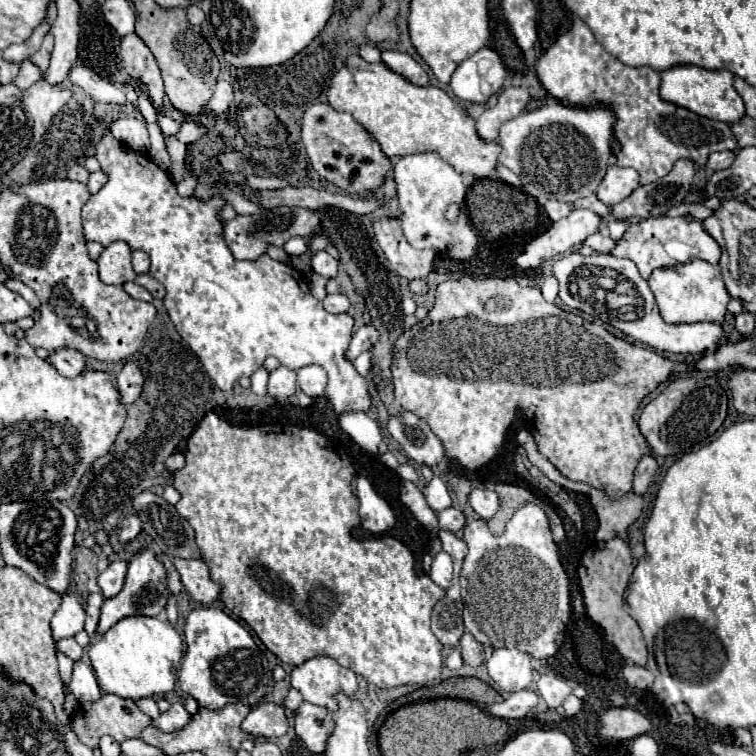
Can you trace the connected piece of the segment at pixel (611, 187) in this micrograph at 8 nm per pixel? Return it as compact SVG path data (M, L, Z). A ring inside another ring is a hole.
M609 167L601 185L597 187L597 199L603 201L607 207L623 201L629 197L633 189L639 187L639 173L635 169L623 169L623 167Z

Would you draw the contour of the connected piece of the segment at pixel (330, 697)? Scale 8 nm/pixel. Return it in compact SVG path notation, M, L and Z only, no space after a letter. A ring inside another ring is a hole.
M313 657L291 671L291 685L313 705L337 711L337 693L355 697L357 675L331 657Z

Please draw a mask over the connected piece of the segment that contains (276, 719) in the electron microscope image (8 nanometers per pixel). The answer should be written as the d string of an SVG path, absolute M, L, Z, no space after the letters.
M263 701L249 711L249 715L241 723L241 727L249 735L281 737L289 729L289 723L287 723L287 717L285 717L285 707L277 705L277 703Z

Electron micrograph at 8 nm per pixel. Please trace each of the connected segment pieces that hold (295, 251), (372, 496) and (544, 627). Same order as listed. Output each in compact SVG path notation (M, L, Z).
M293 237L293 239L289 239L289 241L285 243L283 249L285 249L291 257L301 257L301 255L307 251L307 243L305 243L303 237Z
M365 476L357 477L357 497L361 501L361 507L359 507L361 525L367 531L377 535L377 533L385 533L387 529L393 527L395 515L393 515L389 503L377 495L371 481Z
M527 503L515 511L501 535L493 535L485 521L465 525L463 539L469 553L461 569L463 622L485 647L521 649L535 659L557 653L571 617L569 577L559 561L543 507Z

